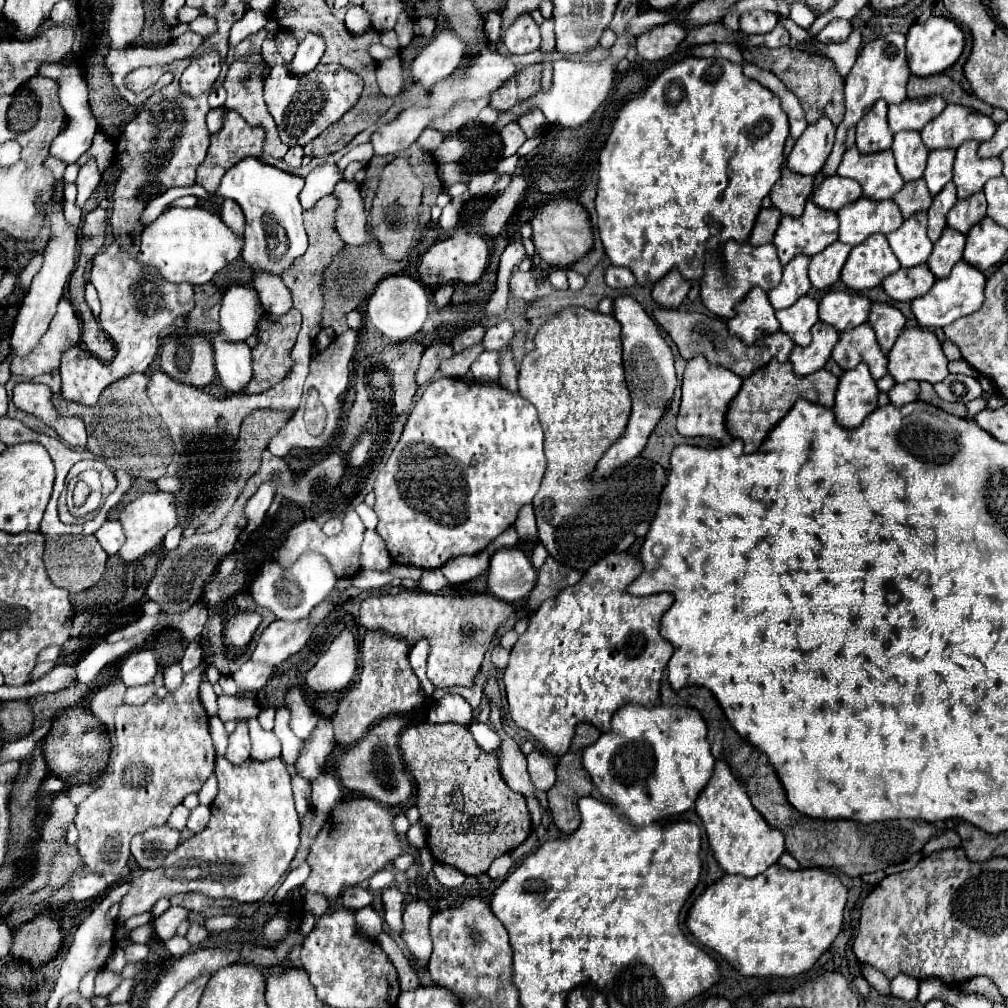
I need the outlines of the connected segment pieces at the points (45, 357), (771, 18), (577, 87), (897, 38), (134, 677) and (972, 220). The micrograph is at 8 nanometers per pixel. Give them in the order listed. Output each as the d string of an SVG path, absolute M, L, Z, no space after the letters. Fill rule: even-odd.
M63 297L45 337L39 341L33 353L25 357L25 361L11 363L11 373L33 379L51 369L59 369L61 357L65 349L69 349L69 343L79 343L79 317L69 299Z
M745 11L739 17L739 29L747 35L759 35L759 33L769 33L777 25L777 15L773 11Z
M647 11L637 15L631 23L629 23L629 31L623 37L617 37L615 45L611 47L611 53L607 59L599 61L599 63L581 63L581 61L555 61L553 63L553 83L551 89L547 91L539 91L533 97L529 97L523 103L517 103L515 107L511 107L507 113L513 117L513 121L519 119L519 115L527 113L529 109L537 107L545 113L549 123L567 127L567 129L575 129L579 125L583 125L585 121L591 119L591 115L595 113L595 109L605 101L611 85L613 85L613 75L617 69L617 63L627 55L629 43L639 35L645 33L647 29L655 27L655 25L663 25L663 23L671 23L671 21L683 21L683 17L671 17L667 11Z
M889 33L885 39L875 39L871 43L867 43L853 69L849 71L847 79L845 79L845 119L837 125L837 135L835 135L835 147L823 167L825 175L833 175L835 169L841 163L841 157L845 153L845 135L851 127L857 125L857 121L861 119L863 113L867 113L875 101L883 99L887 103L901 103L907 99L905 95L905 85L909 79L909 67L907 67L907 57L905 57L905 35L901 33Z
M137 649L137 651L131 651L125 659L121 659L117 673L119 673L119 679L127 687L131 687L131 685L151 683L157 669L159 665L155 655L149 649Z
M979 191L979 193L975 193L975 197L957 201L953 205L951 213L947 215L947 225L951 229L967 235L969 229L985 217L985 211L987 211L987 201L985 201L985 195Z

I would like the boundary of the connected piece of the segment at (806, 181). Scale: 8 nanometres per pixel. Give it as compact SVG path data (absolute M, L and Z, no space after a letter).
M783 165L781 179L773 185L769 197L773 201L773 207L777 207L783 215L799 217L803 213L807 197L811 195L811 187L813 177L793 173L787 165Z

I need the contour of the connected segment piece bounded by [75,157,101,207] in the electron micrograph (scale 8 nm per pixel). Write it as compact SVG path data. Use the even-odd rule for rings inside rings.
M91 157L81 169L79 169L79 175L77 175L77 205L83 207L85 201L91 197L91 193L95 191L95 187L99 185L99 179L101 179L101 173L97 169L97 163L95 159Z

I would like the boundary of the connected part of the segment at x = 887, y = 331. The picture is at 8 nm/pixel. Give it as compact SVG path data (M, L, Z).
M873 303L871 315L869 315L869 325L873 327L879 347L881 351L887 355L893 347L893 343L897 341L899 333L905 327L905 317L903 313L893 307L893 305L885 305L885 303Z

